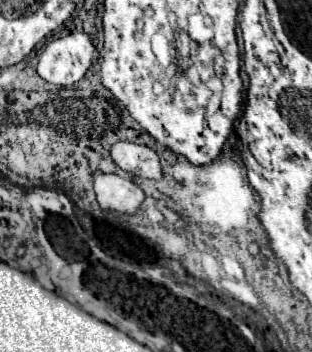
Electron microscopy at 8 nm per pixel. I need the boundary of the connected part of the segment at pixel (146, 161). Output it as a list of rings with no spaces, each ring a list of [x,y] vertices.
[[[115,142],[111,146],[113,162],[139,178],[161,178],[161,164],[159,156],[149,146],[139,146],[133,142]]]

